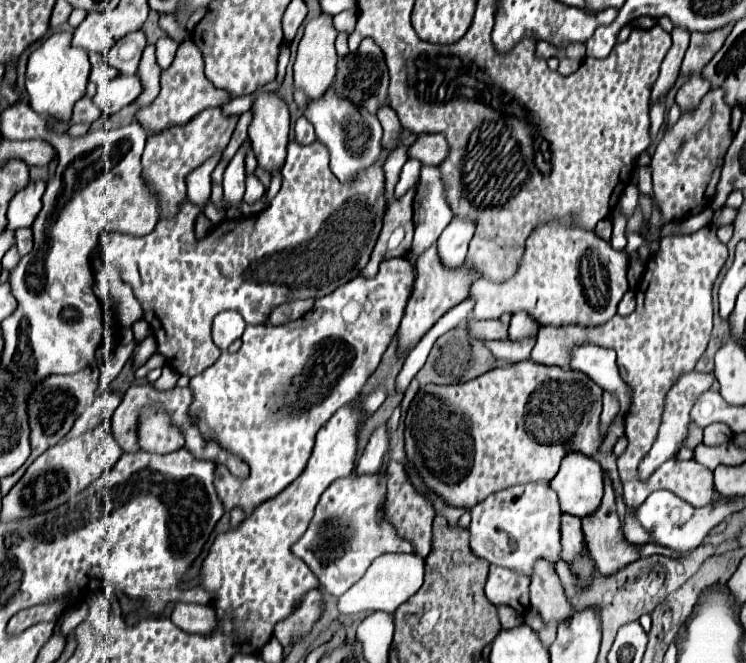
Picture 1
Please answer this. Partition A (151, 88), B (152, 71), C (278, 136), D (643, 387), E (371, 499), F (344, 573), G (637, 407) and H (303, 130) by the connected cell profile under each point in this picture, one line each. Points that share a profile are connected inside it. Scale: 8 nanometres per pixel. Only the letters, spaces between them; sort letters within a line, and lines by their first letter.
A B
C
D G
E F
H

